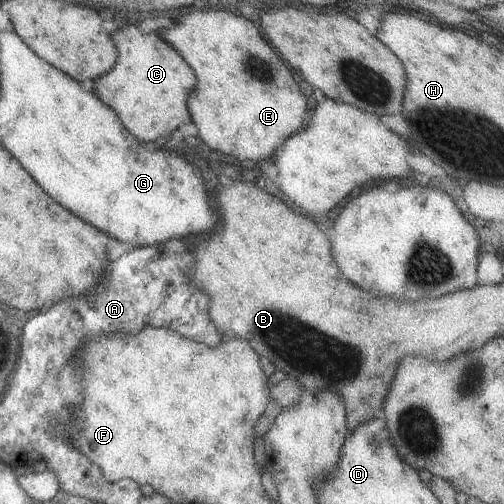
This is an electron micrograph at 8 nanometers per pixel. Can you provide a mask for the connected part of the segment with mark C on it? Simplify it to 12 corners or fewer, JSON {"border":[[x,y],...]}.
{"border":[[133,25],[95,96],[139,142],[191,123],[195,74]]}

